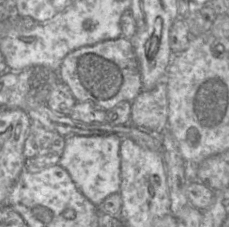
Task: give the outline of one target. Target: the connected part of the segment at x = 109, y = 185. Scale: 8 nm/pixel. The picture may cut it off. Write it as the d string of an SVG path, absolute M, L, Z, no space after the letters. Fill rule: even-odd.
M69 136L65 138L63 154L58 162L70 175L79 191L95 206L99 206L108 196L119 193L120 144L121 138L109 136Z

